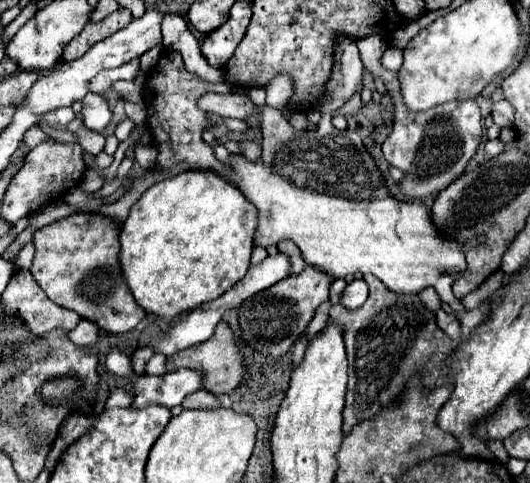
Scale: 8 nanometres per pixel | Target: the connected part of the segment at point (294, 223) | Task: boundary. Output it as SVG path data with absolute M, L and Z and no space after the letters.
M339 39L333 75L319 105L323 117L317 127L293 131L279 109L269 105L259 109L263 133L261 159L253 163L243 155L233 155L231 161L227 161L233 167L233 185L237 185L259 211L255 243L269 247L287 237L297 243L309 265L335 279L349 273L371 273L397 293L419 293L425 287L435 287L441 301L455 313L467 311L461 301L455 301L451 291L453 281L465 267L461 241L441 235L423 201L403 203L391 197L361 137L331 125L331 113L359 91L361 79L363 63L357 45L351 39Z

